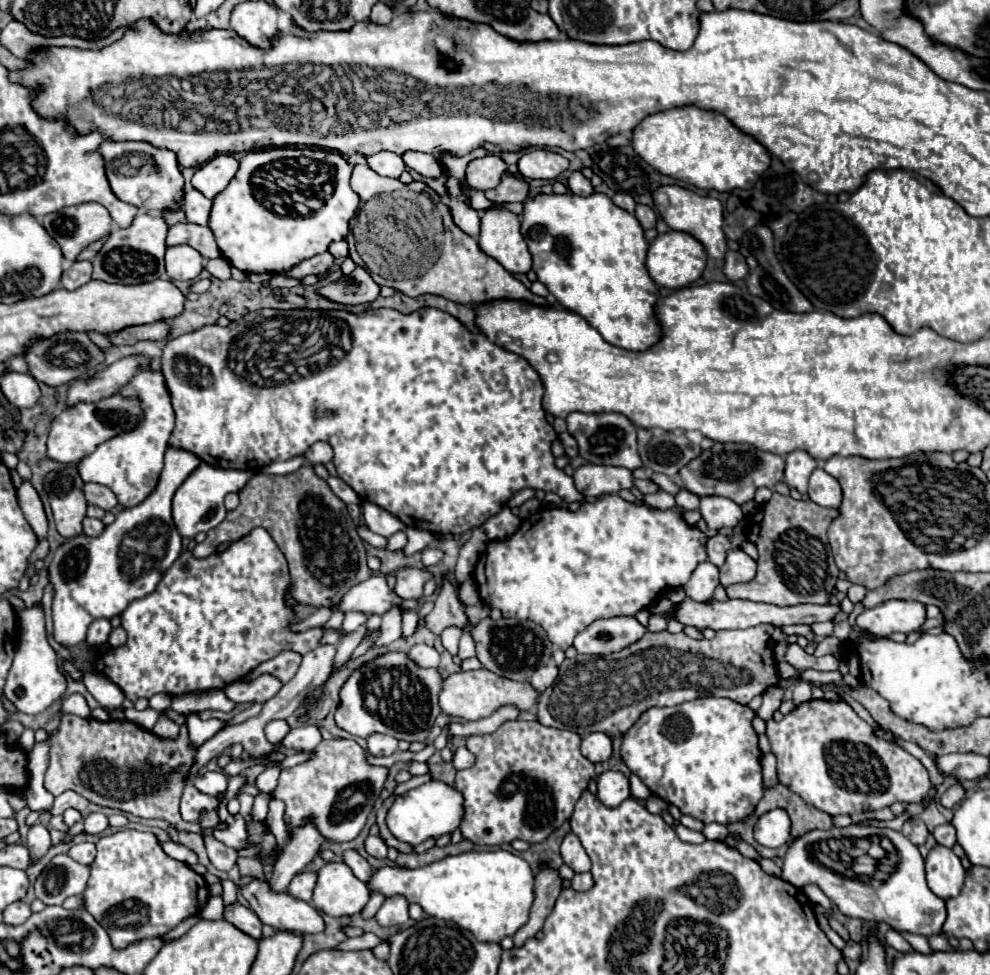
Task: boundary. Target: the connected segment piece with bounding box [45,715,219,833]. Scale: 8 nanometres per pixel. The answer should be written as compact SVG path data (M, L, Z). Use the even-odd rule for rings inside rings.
M65 715L59 731L51 735L45 789L53 795L75 791L101 807L113 807L147 819L163 819L177 831L199 833L205 827L216 827L219 816L217 811L211 811L203 814L199 823L193 824L183 821L179 815L179 799L193 757L195 751L189 749L185 725L181 727L179 739L171 741L129 721L99 723L95 719Z

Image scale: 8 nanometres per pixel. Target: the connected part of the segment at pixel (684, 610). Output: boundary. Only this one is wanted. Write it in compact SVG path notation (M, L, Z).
M685 599L677 611L675 619L679 619L683 625L693 625L693 627L711 627L715 631L719 629L747 629L759 623L769 623L775 627L781 625L811 625L817 621L831 621L839 613L837 605L795 605L795 607L777 607L777 605L767 605L767 603L753 603L753 601L743 601L743 599L729 599L725 603L721 601L709 601L709 603L697 603L693 599Z

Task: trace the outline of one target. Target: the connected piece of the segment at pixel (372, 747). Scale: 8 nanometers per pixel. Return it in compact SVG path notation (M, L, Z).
M375 733L367 739L367 751L371 755L391 755L393 751L397 751L397 739L389 737L389 735Z

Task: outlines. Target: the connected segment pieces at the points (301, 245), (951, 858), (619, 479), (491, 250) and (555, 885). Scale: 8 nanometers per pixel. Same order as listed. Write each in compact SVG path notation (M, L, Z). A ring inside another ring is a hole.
M277 147L277 149L261 149L261 151L251 151L245 153L241 163L239 163L239 171L233 177L233 181L213 199L213 209L211 209L211 217L209 217L209 229L215 233L217 237L217 245L223 253L223 257L227 261L231 261L237 269L241 271L249 271L249 273L279 273L285 269L295 267L297 263L301 263L303 259L309 259L313 255L325 253L327 245L331 241L341 241L347 237L349 233L349 221L355 215L355 211L359 209L359 195L351 189L351 171L353 167L347 163L347 159L335 151L325 151L325 149L317 149L317 147Z
M941 845L933 847L925 859L925 871L927 871L927 885L937 897L949 899L961 893L961 885L965 881L965 869L951 849Z
M583 465L573 475L575 487L579 493L589 497L599 497L607 493L619 493L633 487L633 473L625 467L607 467L607 465Z
M495 207L483 213L479 247L513 275L527 273L533 265L531 253L521 237L521 221L509 209Z
M547 863L541 865L539 873L535 875L535 901L529 913L529 921L513 935L515 947L521 947L529 937L535 937L535 933L543 927L545 917L551 913L561 889L563 889L563 879L559 877L559 869Z

